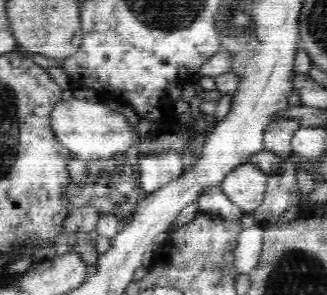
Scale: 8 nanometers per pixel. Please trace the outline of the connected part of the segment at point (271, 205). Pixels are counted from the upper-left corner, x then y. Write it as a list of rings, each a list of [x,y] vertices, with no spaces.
[[[276,154],[276,156],[281,157],[283,171],[281,173],[269,173],[263,199],[248,219],[251,222],[265,224],[277,219],[297,199],[297,188],[295,188],[296,178],[293,159],[290,158],[291,154]]]

